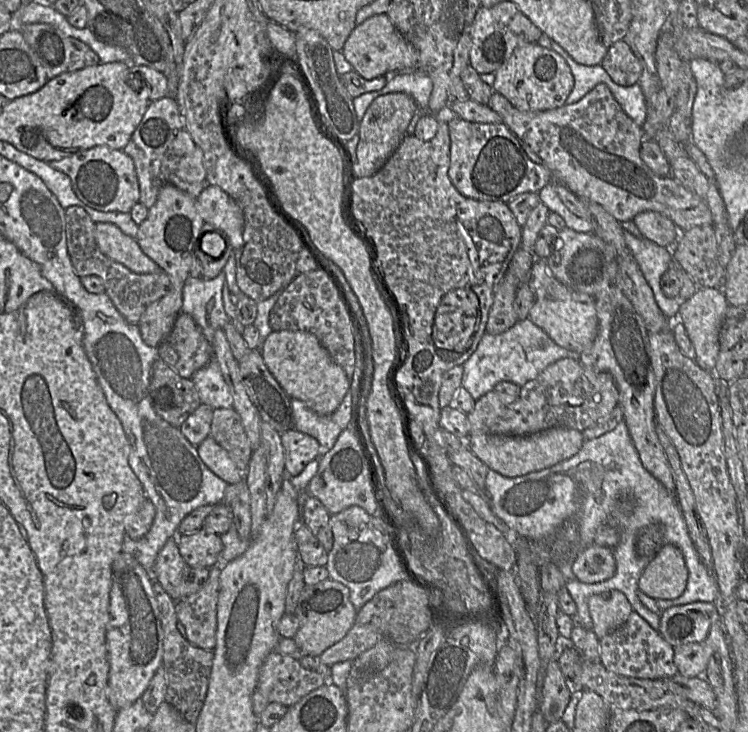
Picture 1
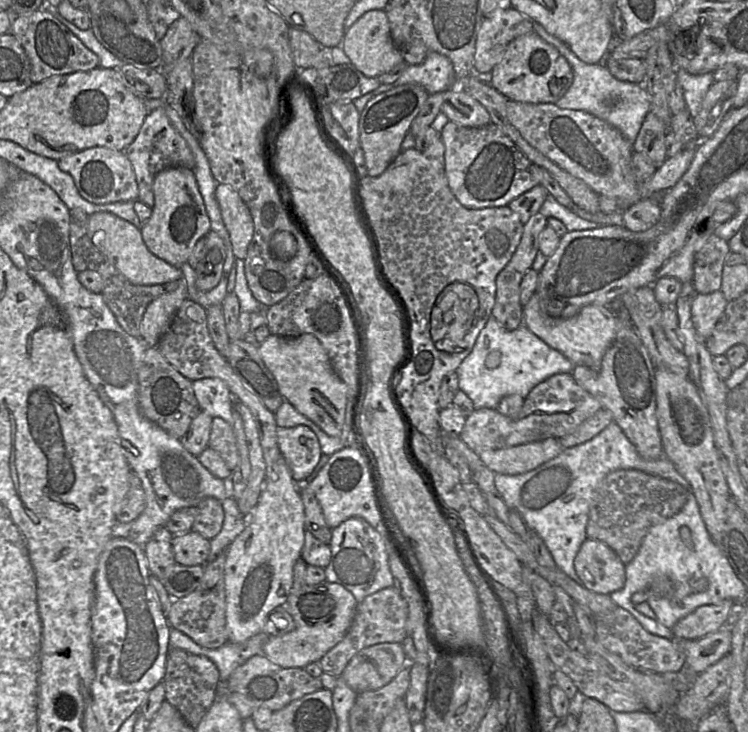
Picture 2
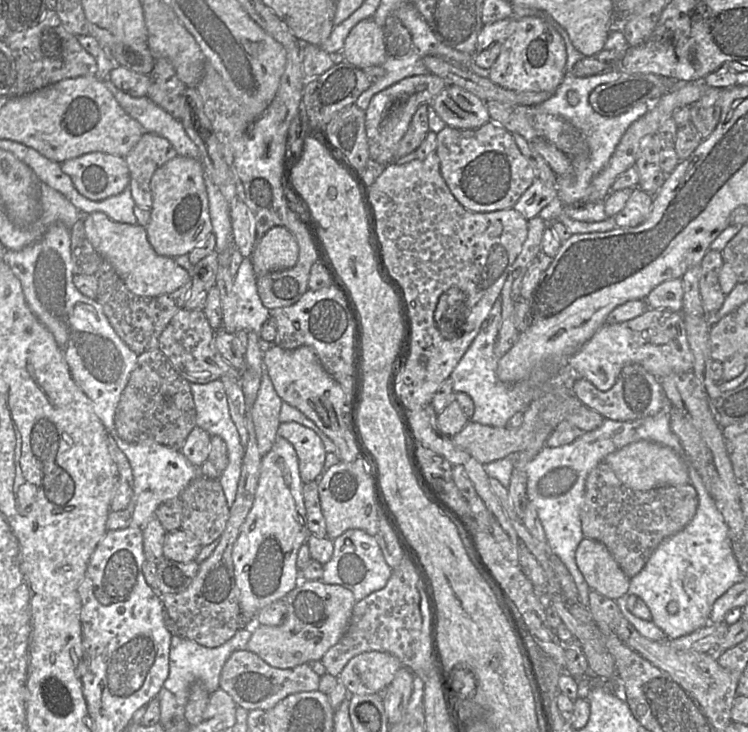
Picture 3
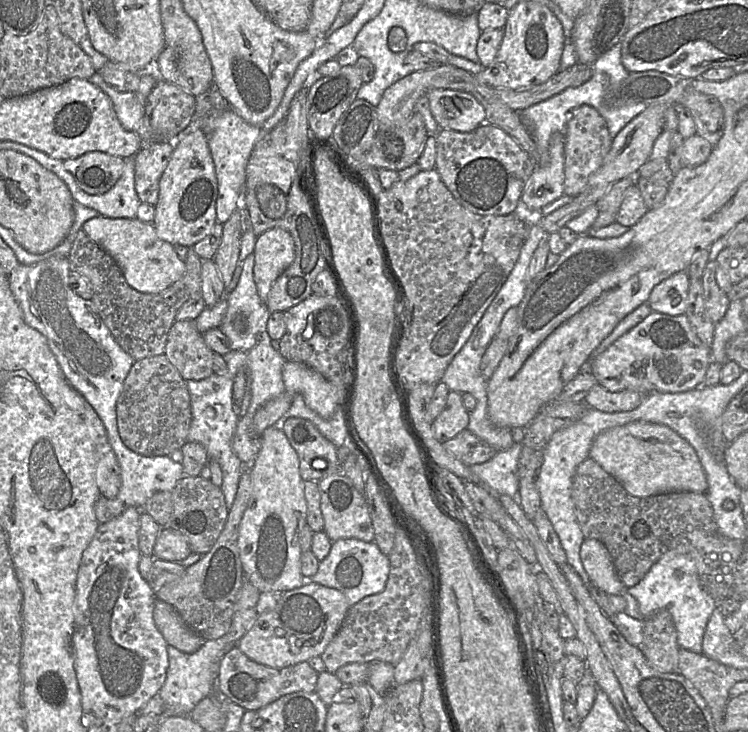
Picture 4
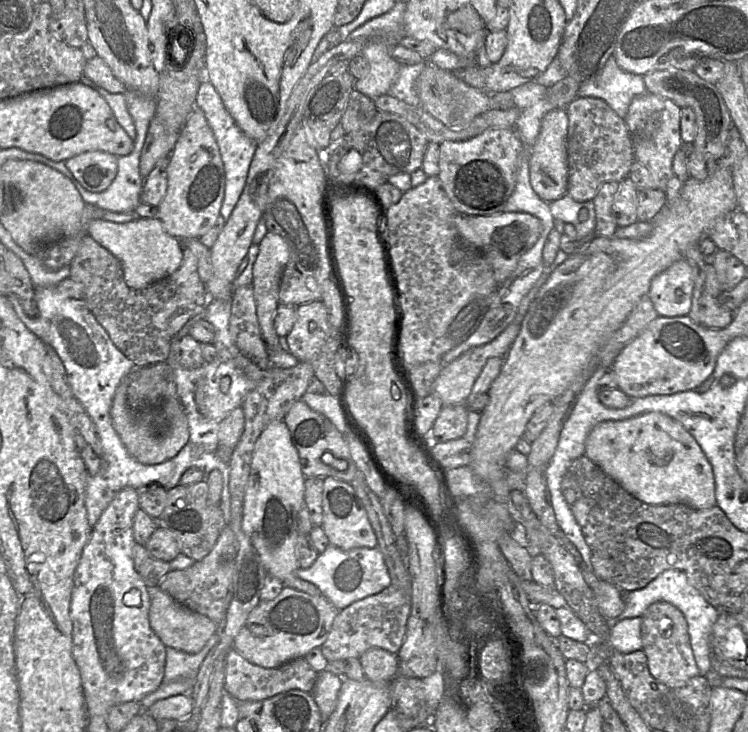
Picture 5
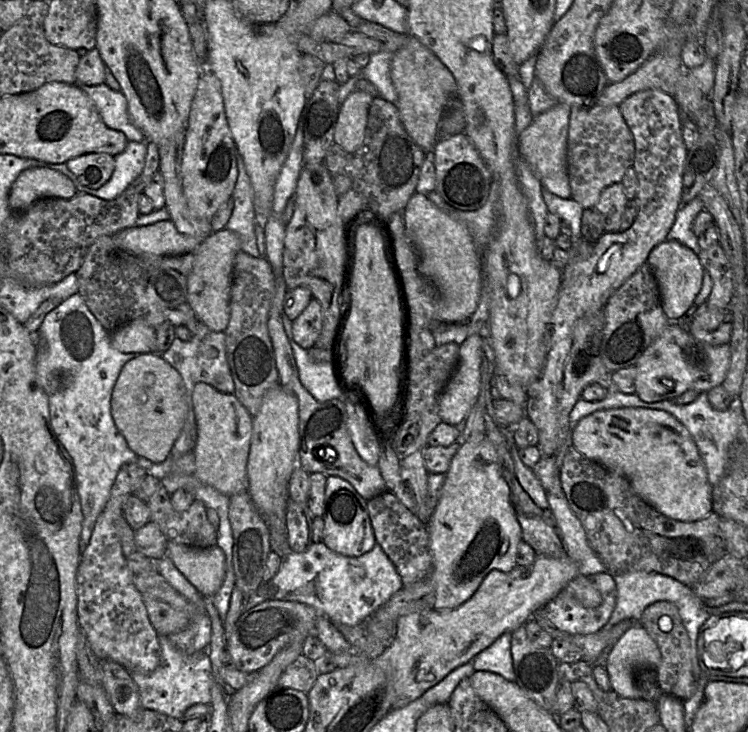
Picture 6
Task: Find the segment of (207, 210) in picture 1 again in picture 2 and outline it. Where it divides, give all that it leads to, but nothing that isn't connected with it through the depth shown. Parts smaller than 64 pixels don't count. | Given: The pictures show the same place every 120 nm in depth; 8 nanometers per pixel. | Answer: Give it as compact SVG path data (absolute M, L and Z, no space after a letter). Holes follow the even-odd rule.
M218 184L215 197L229 233L235 258L244 260L254 233L254 223L247 205L230 186Z

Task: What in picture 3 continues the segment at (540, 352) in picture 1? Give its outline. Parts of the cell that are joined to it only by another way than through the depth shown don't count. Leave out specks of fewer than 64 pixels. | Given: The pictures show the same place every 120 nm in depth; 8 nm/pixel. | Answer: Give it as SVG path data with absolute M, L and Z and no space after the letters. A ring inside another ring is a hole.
M498 297L478 334L450 374L453 392L464 392L473 400L474 412L470 421L492 427L506 427L508 420L515 413L523 412L533 400L542 396L542 387L539 387L542 383L529 378L506 384L497 377L496 369L500 358L494 353L494 344L501 323L501 307L501 300Z

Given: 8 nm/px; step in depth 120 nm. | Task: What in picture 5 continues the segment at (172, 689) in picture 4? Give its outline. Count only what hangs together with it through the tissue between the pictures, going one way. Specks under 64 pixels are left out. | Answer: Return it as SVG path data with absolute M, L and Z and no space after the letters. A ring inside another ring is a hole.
M212 635L205 646L197 653L187 653L167 647L163 683L177 679L194 679L202 662L217 642L219 642L219 636Z

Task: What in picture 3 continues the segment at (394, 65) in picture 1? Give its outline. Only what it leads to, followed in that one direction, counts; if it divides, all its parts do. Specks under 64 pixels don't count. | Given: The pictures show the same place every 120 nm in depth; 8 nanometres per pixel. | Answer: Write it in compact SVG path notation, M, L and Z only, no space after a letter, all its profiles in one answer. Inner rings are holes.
M372 17L361 20L349 32L343 49L346 60L357 68L381 66L388 56L384 28Z

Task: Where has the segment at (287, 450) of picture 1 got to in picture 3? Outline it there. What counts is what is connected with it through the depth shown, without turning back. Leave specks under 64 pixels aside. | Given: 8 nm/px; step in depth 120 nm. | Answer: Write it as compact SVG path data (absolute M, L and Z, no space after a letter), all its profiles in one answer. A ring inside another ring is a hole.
M293 421L280 423L277 436L285 438L293 446L301 481L315 480L323 470L327 454L320 437L313 430Z

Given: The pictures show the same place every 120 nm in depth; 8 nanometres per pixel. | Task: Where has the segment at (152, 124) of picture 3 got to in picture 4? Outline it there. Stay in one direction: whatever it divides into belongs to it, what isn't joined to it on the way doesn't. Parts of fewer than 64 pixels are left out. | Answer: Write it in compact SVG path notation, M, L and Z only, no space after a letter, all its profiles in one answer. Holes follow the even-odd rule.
M95 72L88 81L99 87L111 100L118 120L129 131L137 133L142 141L154 139L145 112L143 99L136 92L120 92L108 85L99 72Z

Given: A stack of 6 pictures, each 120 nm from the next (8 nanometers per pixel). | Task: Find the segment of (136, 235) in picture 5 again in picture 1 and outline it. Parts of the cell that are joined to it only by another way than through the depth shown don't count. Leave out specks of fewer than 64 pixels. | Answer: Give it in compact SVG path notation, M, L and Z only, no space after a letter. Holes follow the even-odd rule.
M96 223L95 240L104 255L124 265L134 273L153 274L163 271L143 253L136 239L123 233L114 224Z

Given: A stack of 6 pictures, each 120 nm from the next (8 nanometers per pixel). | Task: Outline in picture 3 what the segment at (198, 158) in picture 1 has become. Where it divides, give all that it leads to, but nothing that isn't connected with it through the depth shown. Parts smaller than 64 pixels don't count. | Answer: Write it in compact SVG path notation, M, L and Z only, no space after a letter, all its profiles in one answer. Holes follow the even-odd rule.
M144 132L139 142L125 156L130 174L129 188L136 205L151 209L151 178L158 168L177 155L167 139Z

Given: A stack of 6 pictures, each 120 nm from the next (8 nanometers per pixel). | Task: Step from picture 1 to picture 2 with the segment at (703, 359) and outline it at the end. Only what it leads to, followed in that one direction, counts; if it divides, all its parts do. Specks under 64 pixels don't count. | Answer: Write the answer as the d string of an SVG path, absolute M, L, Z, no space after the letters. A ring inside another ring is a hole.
M722 292L696 294L691 304L691 316L698 335L706 341L721 317L728 301Z

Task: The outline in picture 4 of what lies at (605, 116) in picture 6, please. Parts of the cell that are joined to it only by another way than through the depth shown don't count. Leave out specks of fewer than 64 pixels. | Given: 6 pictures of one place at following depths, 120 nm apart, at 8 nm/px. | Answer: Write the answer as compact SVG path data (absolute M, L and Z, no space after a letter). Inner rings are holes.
M581 105L572 111L565 134L564 195L576 197L583 191L590 176L602 165L612 141L604 118L595 108Z

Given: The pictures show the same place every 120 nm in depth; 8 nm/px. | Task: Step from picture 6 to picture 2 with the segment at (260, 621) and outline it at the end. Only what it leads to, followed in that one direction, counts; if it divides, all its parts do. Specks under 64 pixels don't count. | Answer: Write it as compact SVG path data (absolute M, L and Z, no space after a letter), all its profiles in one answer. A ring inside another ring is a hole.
M327 581L305 584L298 591L291 592L286 601L286 609L295 622L294 630L281 636L269 636L262 647L262 654L283 668L304 668L312 662L319 662L347 634L357 604L352 593L340 584Z

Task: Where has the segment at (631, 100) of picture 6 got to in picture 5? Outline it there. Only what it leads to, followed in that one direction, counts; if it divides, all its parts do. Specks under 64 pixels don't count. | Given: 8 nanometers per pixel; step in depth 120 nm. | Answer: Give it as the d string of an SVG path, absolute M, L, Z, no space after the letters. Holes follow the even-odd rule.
M645 92L632 100L624 118L624 123L634 145L635 161L644 165L652 173L658 184L658 189L662 191L665 191L672 176L672 162L676 152L683 147L688 148L684 145L680 134L681 110L682 108L673 101Z

